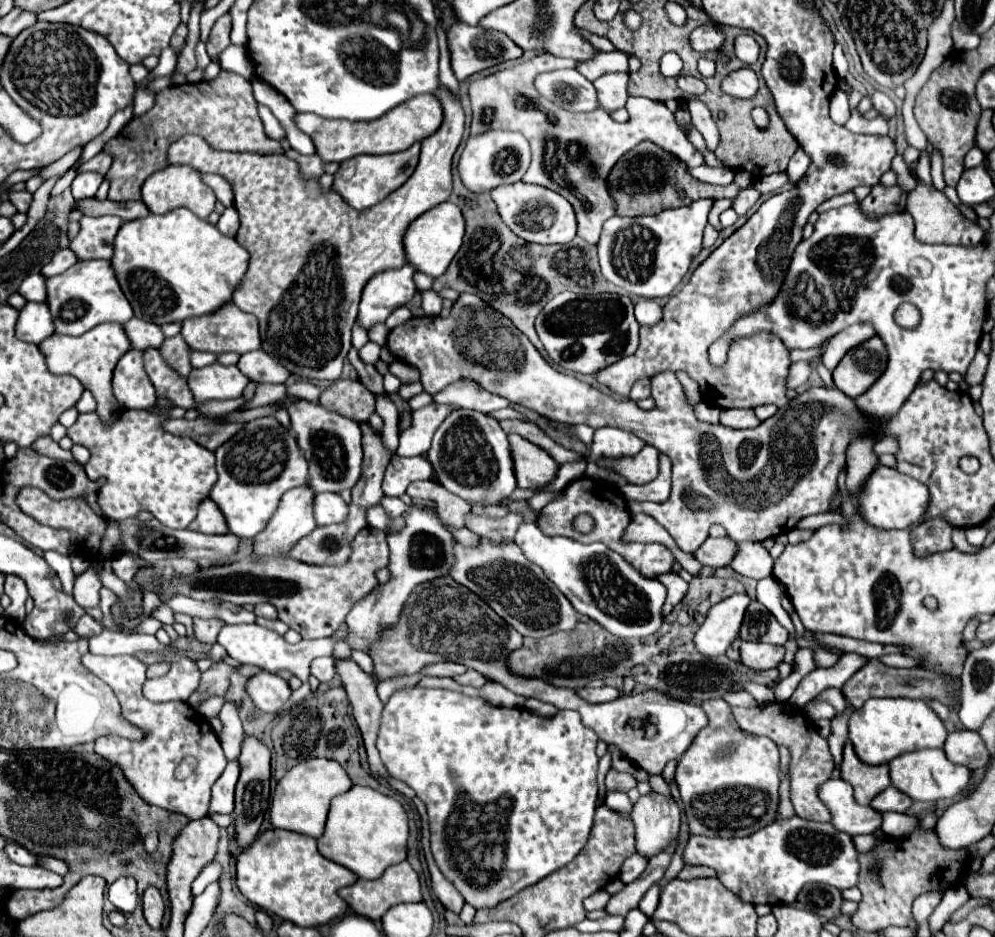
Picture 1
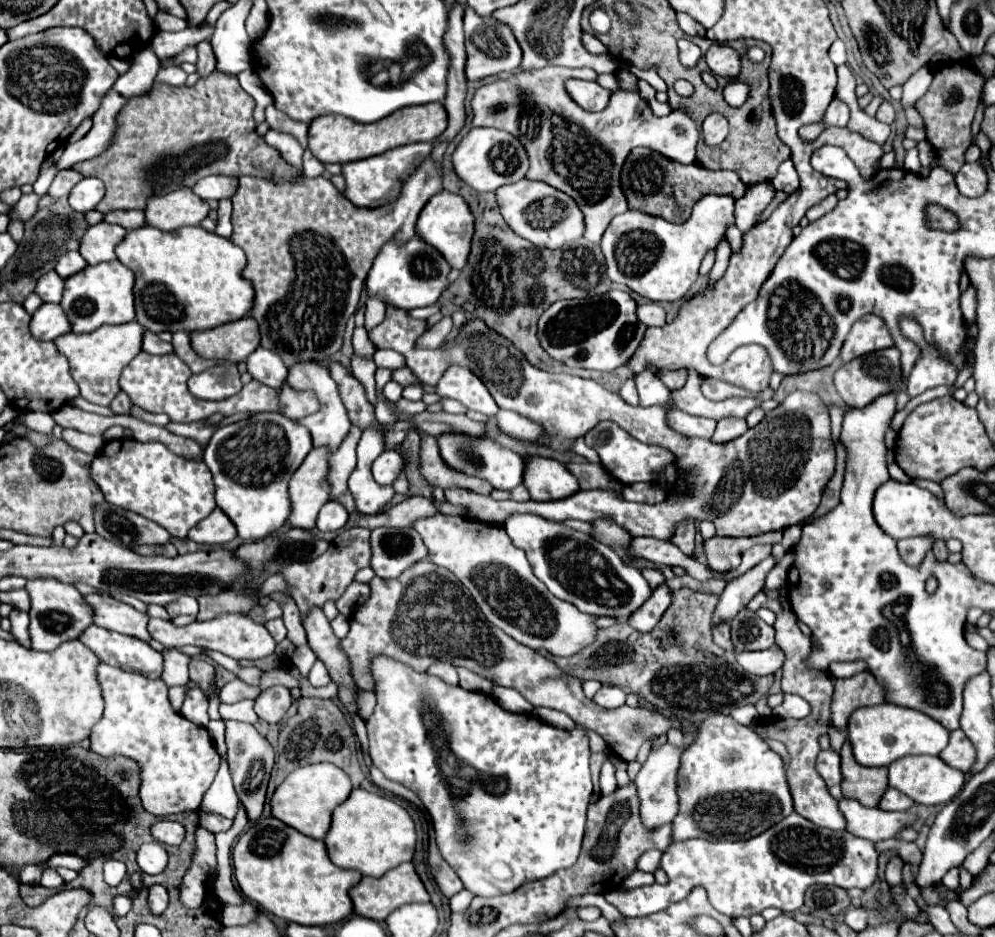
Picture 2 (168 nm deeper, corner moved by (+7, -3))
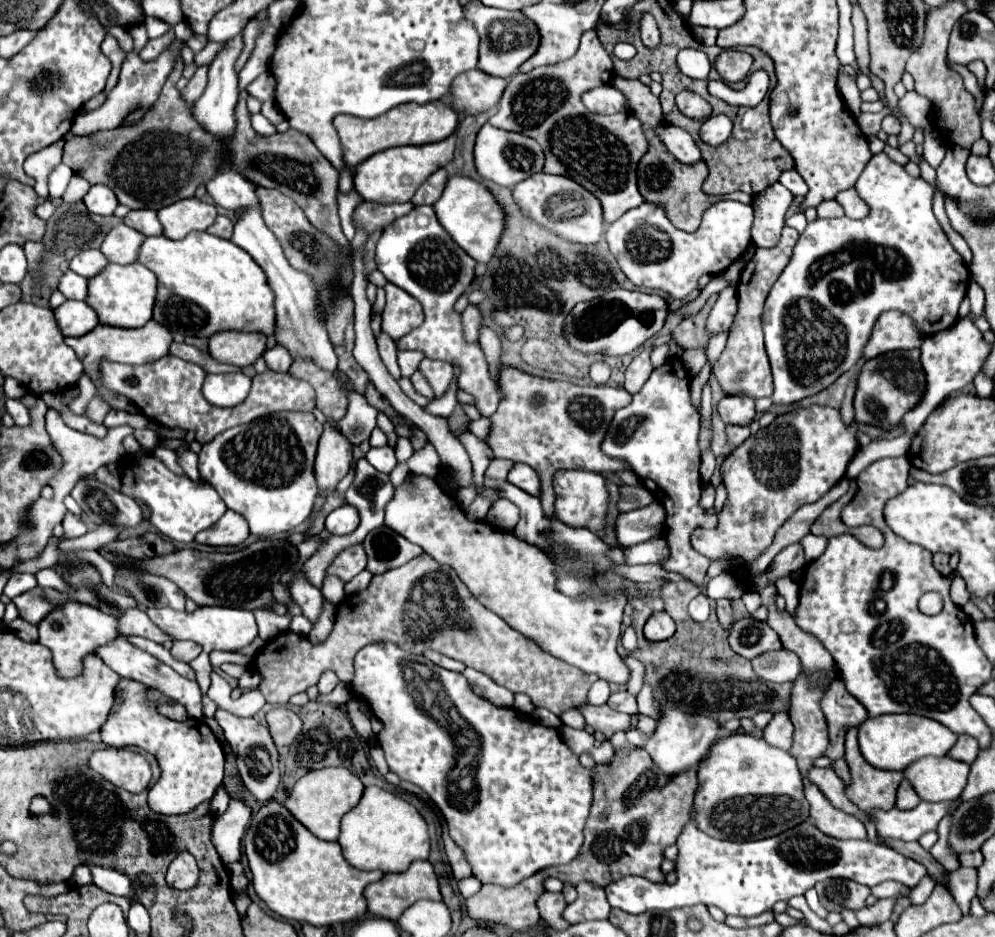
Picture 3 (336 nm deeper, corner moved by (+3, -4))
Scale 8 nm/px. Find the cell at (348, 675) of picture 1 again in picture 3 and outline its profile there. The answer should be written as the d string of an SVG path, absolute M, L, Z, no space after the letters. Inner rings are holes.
M295 578L291 584L291 596L297 600L297 604L303 610L303 616L315 624L323 612L323 594L319 588L315 588L305 578Z

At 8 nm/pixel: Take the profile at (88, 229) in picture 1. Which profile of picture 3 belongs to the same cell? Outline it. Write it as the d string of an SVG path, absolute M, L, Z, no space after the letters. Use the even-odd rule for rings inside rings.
M117 224L109 230L101 244L103 256L113 264L131 264L137 260L137 252L145 236L125 224Z

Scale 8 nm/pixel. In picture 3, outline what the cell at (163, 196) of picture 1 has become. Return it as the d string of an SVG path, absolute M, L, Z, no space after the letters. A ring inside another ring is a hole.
M185 198L157 212L163 226L163 234L171 240L181 240L189 232L207 230L217 216L213 204L201 202L199 198Z

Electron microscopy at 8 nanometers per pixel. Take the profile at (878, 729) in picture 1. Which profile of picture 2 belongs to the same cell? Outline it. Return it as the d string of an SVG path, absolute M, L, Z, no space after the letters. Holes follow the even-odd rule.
M881 703L875 707L857 709L849 719L849 741L857 763L867 767L887 767L905 755L939 755L949 741L949 731L929 715Z

